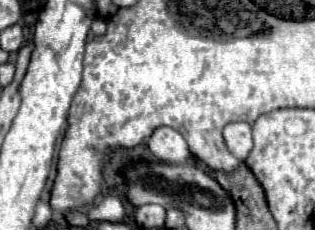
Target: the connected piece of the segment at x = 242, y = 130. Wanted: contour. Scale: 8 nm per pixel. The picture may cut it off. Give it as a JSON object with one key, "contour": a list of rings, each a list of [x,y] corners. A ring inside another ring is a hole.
{"contour":[[[229,123],[223,129],[223,139],[227,149],[241,161],[245,161],[245,157],[249,155],[251,147],[253,147],[253,139],[251,139],[251,125],[249,123]]]}

